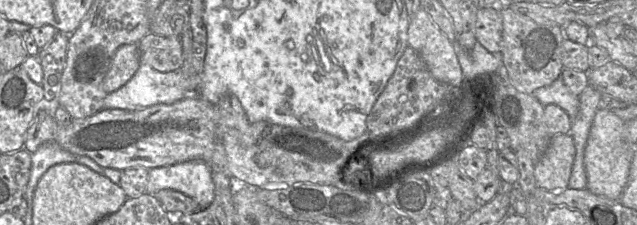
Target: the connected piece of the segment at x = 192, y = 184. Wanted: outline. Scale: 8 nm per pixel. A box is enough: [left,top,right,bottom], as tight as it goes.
[146,160,215,209]

